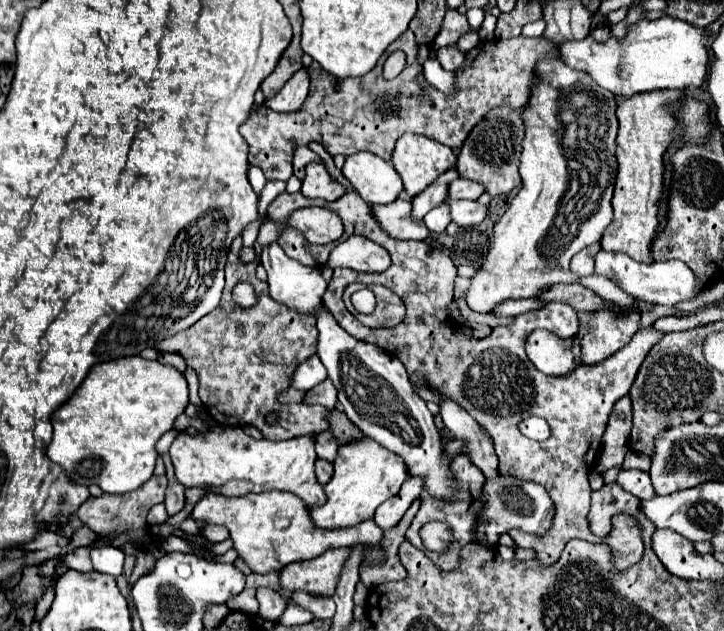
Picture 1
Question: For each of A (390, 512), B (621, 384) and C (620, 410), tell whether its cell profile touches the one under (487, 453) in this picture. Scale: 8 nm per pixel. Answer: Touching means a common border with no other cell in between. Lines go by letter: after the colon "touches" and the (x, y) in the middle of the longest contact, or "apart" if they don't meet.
A: apart
B: touches (482, 427)
C: apart

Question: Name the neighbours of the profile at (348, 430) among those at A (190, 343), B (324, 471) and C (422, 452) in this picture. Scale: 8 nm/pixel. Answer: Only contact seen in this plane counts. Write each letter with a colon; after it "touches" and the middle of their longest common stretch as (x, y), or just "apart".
A: touches (327, 419)
B: apart
C: touches (351, 421)

